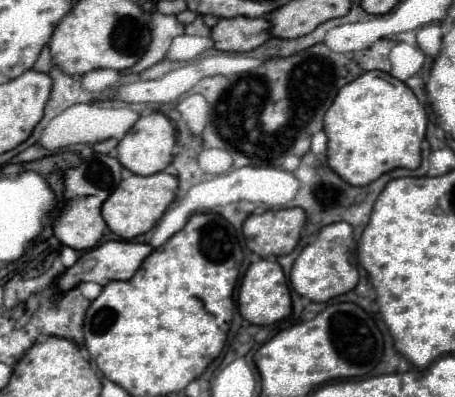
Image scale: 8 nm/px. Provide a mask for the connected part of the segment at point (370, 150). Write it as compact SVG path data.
M368 71L346 83L324 115L328 165L354 187L370 185L380 175L398 167L418 169L426 125L426 111L406 83L378 71Z

